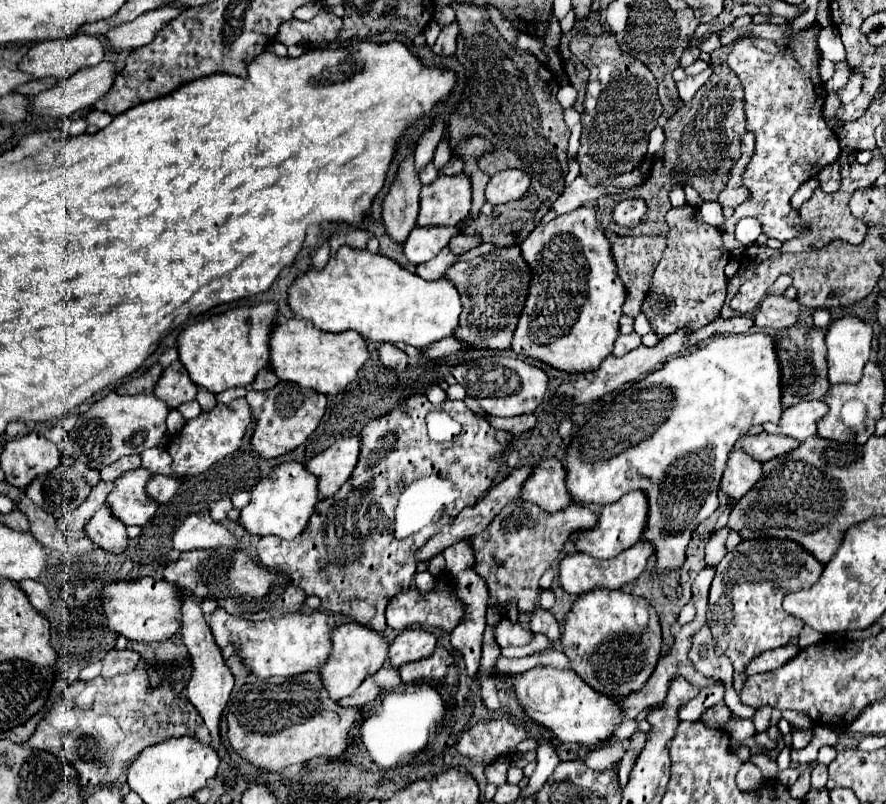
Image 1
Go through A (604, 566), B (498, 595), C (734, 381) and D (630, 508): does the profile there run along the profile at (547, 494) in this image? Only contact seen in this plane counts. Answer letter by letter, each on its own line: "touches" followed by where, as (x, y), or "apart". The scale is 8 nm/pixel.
A: apart
B: touches (541, 508)
C: touches (565, 483)
D: apart

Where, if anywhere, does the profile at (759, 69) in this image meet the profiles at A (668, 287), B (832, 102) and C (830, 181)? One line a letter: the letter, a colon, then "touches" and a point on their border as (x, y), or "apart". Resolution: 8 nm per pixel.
A: touches (721, 240)
B: touches (822, 111)
C: touches (826, 166)

